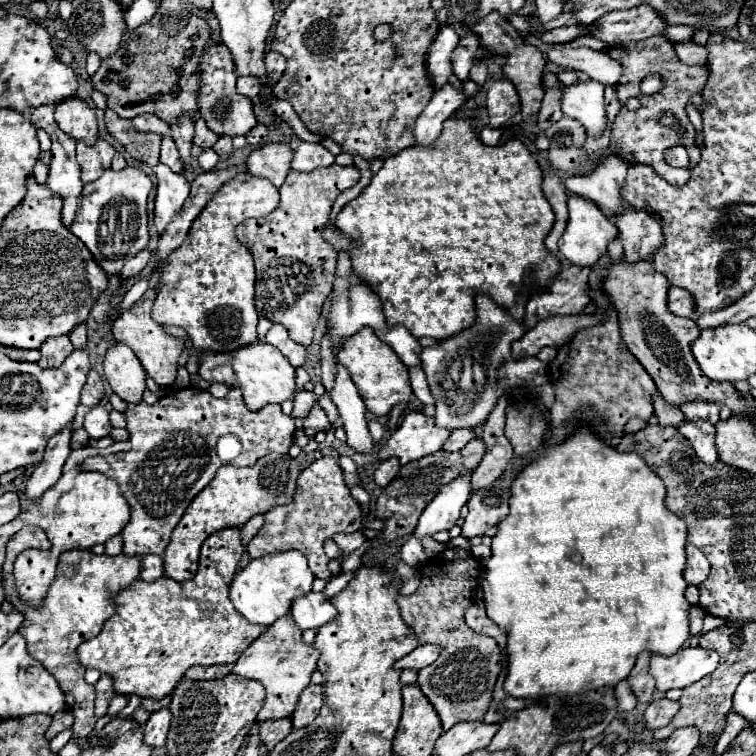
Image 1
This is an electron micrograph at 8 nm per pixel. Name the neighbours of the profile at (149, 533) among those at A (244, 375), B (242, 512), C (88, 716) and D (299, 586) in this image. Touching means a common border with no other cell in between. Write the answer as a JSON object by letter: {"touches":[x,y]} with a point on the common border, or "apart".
{"A":{"touches":[245,402]},"B":{"touches":[188,507]},"C":{"touches":[131,555]},"D":"apart"}

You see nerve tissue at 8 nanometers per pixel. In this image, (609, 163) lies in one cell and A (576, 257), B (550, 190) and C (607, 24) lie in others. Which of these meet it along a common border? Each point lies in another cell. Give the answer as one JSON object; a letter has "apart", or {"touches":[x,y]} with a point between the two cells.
{"A":{"touches":[592,202]},"B":{"touches":[564,186]},"C":"apart"}

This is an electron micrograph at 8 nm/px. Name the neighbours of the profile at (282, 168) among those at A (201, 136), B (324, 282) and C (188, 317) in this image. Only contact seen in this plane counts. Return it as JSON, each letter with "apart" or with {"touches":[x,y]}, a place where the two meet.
{"A":"apart","B":{"touches":[284,179]},"C":{"touches":[264,178]}}

